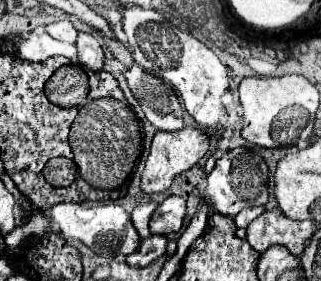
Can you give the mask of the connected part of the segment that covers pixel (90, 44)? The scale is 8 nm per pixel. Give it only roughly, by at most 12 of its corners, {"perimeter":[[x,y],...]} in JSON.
{"perimeter":[[80,32],[78,64],[102,70],[104,50],[94,34]]}

